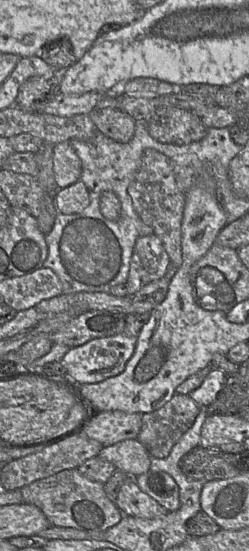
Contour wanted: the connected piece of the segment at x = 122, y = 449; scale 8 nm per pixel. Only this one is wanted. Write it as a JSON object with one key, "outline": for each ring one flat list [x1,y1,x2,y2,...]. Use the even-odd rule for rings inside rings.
{"outline":[[138,439,118,442,104,447,98,457,115,465,117,470,136,478,151,468,151,455]]}

